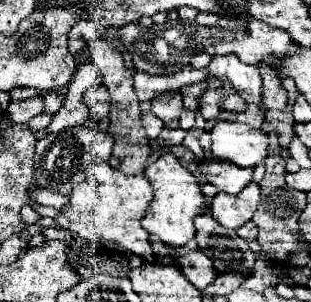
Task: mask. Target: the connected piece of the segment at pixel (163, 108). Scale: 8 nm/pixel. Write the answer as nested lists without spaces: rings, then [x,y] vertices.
[[[166,92],[166,94],[160,94],[152,100],[152,112],[154,112],[154,116],[158,116],[164,122],[166,128],[178,128],[176,122],[168,120],[168,116],[178,114],[178,108],[180,108],[178,92]]]

